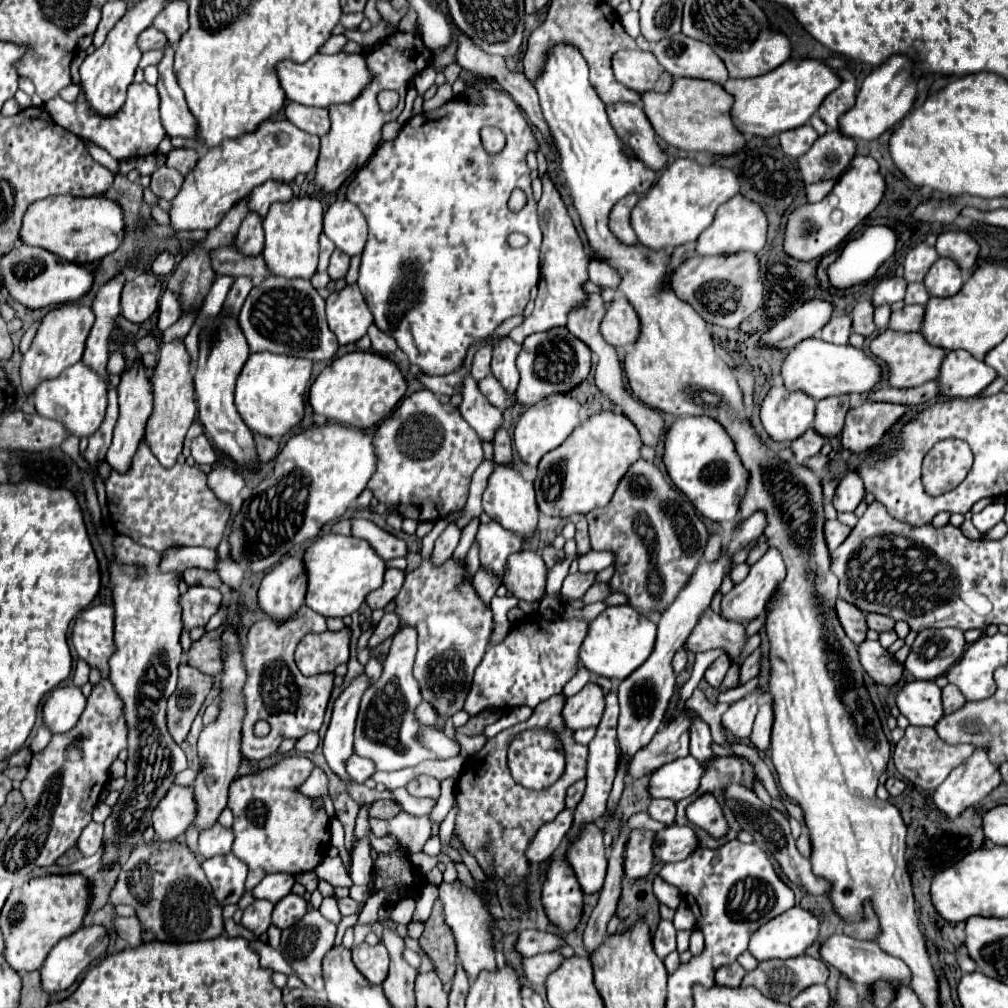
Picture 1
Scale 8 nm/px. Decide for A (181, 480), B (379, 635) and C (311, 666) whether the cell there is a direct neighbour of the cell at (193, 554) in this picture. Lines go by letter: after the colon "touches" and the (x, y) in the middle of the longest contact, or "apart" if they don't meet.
A: touches (199, 546)
B: apart
C: apart

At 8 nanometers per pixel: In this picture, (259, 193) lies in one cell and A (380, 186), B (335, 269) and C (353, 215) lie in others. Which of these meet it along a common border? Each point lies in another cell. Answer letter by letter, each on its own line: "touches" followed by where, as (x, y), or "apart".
A: apart
B: apart
C: apart

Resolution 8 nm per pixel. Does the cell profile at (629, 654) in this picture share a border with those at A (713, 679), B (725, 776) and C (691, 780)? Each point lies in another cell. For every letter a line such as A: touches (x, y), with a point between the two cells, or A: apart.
A: apart
B: apart
C: apart

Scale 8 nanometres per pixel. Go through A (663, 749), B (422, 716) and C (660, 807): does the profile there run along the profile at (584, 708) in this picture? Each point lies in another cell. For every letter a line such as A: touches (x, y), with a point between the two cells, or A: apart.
A: apart
B: apart
C: apart

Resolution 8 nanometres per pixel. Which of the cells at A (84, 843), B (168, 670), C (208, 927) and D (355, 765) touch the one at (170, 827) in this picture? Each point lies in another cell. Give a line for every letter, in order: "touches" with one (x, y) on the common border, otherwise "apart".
A: apart
B: touches (157, 803)
C: touches (168, 840)
D: apart

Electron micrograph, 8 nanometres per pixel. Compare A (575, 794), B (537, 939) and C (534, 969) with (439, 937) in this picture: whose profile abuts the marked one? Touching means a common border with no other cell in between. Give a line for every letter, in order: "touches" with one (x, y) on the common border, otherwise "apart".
A: apart
B: apart
C: apart

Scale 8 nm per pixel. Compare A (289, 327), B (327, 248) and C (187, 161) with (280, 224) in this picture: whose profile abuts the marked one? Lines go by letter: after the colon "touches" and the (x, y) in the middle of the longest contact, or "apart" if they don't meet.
A: touches (289, 278)
B: touches (319, 250)
C: apart

